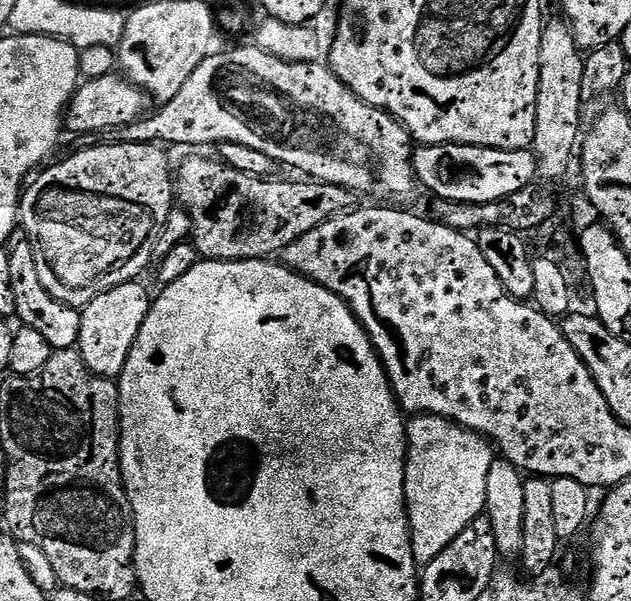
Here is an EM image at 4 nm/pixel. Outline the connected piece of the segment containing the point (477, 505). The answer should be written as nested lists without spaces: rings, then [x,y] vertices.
[[[436,414],[414,417],[407,426],[407,457],[405,460],[405,509],[409,512],[409,529],[413,535],[413,554],[418,563],[435,560],[459,532],[463,532],[477,518],[485,514],[487,500],[487,472],[495,461],[495,450],[482,435],[439,418]]]

